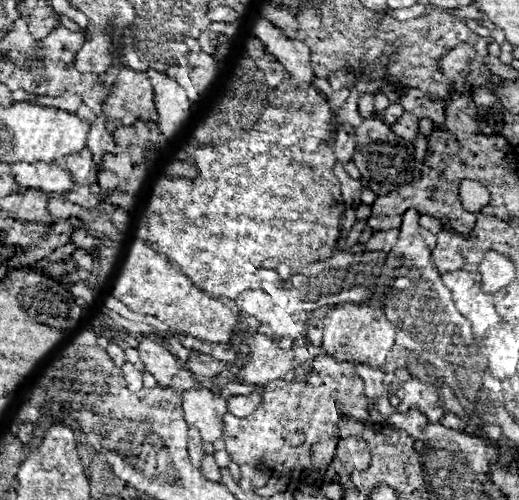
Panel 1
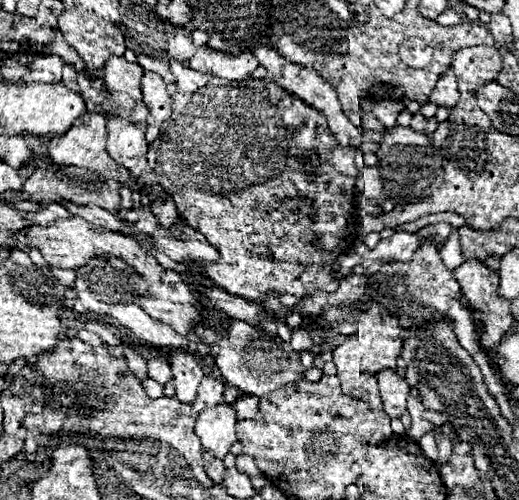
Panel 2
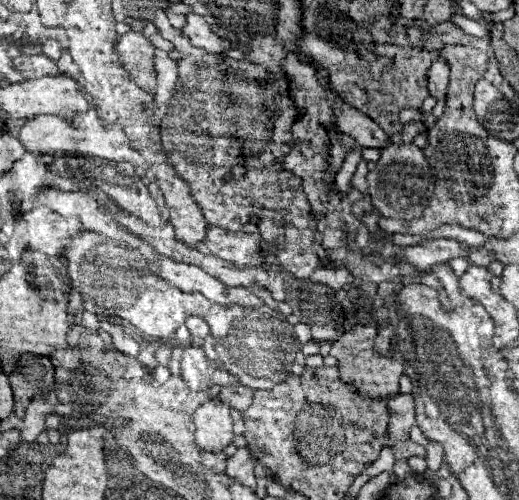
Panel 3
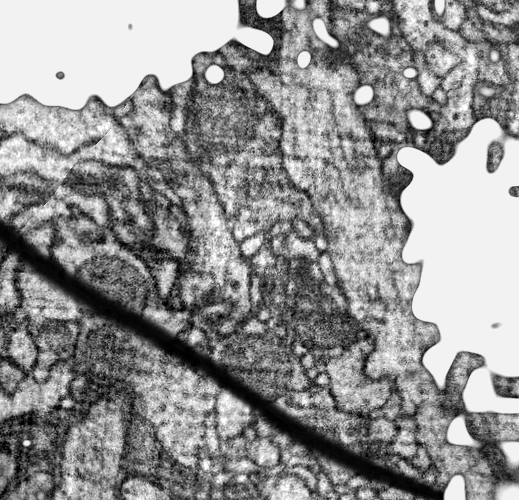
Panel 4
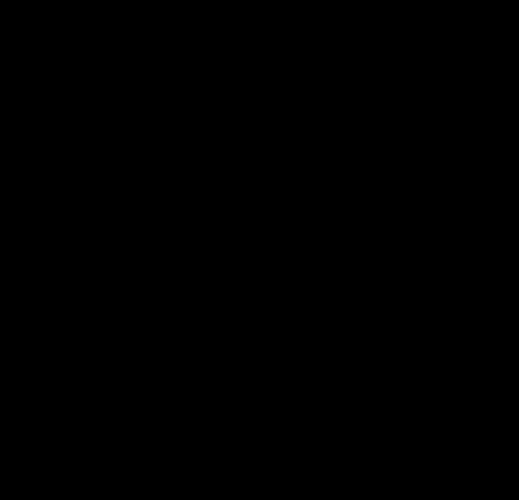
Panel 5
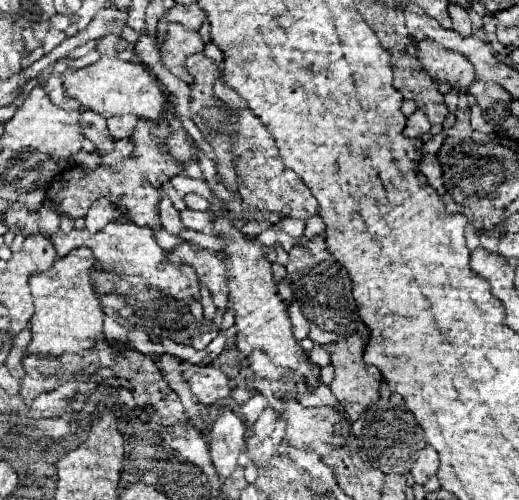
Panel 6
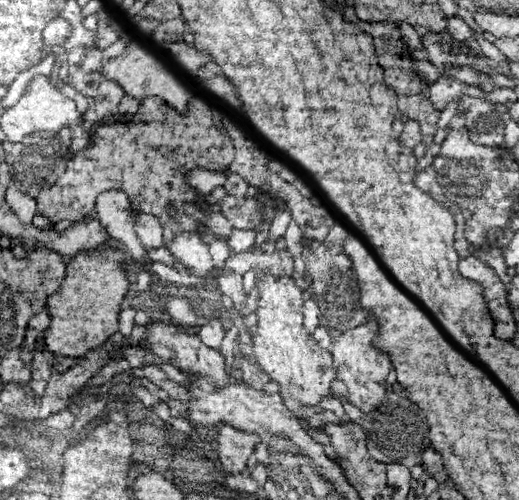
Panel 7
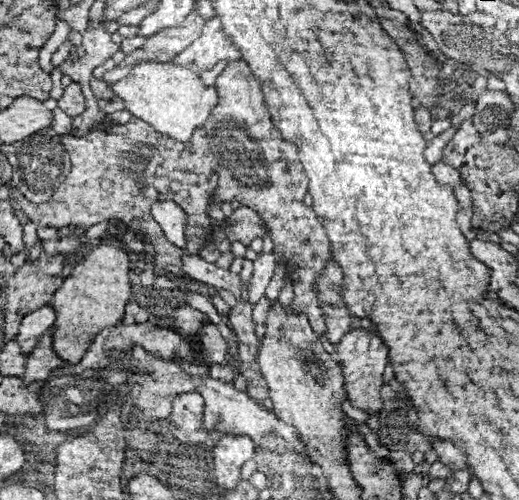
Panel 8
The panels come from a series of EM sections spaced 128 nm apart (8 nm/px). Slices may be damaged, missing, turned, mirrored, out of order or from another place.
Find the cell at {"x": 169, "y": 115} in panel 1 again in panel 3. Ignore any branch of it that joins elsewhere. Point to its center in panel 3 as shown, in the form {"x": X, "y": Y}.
{"x": 167, "y": 71}

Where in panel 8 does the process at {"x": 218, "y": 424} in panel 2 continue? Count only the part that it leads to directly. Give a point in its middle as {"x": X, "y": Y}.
{"x": 231, "y": 452}

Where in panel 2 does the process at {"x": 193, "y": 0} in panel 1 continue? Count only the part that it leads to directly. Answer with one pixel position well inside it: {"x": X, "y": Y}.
{"x": 179, "y": 13}

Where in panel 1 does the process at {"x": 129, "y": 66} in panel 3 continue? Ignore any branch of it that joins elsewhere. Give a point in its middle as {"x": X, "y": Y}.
{"x": 133, "y": 97}

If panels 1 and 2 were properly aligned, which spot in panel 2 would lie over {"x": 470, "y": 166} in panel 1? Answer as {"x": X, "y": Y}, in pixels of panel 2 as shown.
{"x": 489, "y": 164}

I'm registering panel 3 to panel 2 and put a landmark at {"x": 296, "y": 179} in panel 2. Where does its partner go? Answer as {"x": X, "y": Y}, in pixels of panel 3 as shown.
{"x": 293, "y": 157}

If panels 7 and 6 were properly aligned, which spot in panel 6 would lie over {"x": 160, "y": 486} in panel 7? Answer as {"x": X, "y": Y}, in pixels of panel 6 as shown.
{"x": 155, "y": 491}

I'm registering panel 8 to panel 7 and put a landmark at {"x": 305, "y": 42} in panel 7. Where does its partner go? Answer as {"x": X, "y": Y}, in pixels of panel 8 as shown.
{"x": 314, "y": 29}

